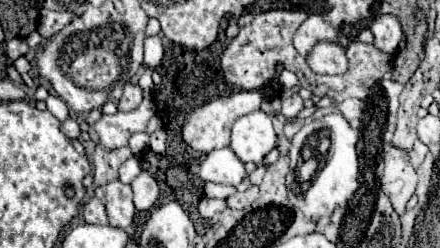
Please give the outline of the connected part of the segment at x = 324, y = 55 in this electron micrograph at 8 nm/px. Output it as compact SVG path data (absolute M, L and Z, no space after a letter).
M328 40L318 42L306 56L306 62L316 74L344 74L348 68L342 46Z

